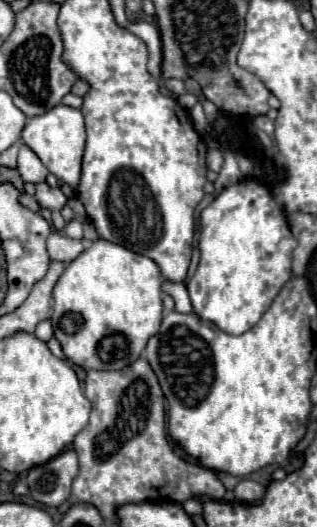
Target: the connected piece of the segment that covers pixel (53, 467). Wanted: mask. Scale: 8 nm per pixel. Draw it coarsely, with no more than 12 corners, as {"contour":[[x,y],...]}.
{"contour":[[65,450],[31,468],[27,486],[37,502],[67,500],[77,454]]}

